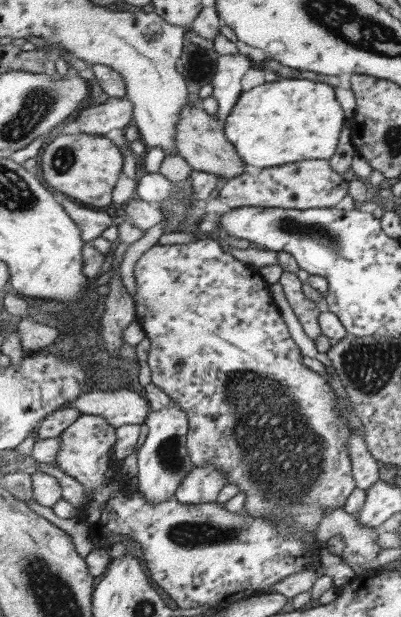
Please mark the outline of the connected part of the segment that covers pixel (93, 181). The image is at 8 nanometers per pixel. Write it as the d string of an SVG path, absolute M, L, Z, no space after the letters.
M64 134L54 140L42 156L46 180L72 199L98 208L113 202L114 187L122 175L122 149L104 135Z

